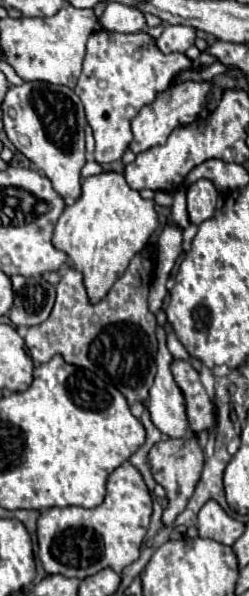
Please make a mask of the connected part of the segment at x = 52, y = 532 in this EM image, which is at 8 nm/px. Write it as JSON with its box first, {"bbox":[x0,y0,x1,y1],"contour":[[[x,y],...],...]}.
{"bbox":[38,463,152,579],"contour":[[[124,463],[120,465],[108,479],[108,491],[106,499],[102,505],[94,509],[84,509],[84,507],[50,507],[42,511],[38,519],[38,547],[40,547],[40,561],[46,569],[46,573],[60,573],[66,577],[76,577],[84,579],[86,575],[94,575],[102,571],[102,567],[110,567],[116,573],[122,573],[122,569],[130,563],[134,563],[140,555],[140,547],[144,541],[144,535],[148,531],[152,515],[152,501],[148,487],[142,479],[142,475],[130,465]]]}

